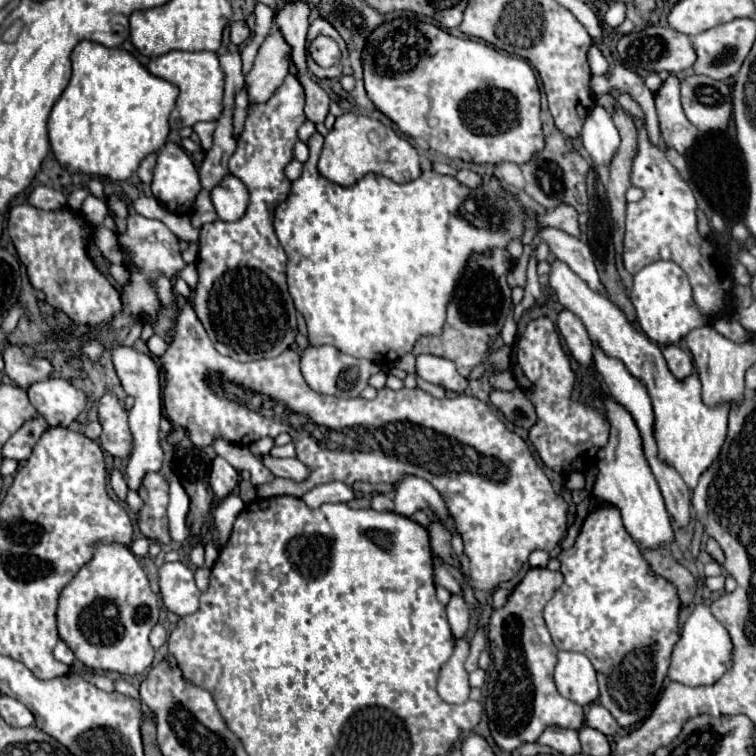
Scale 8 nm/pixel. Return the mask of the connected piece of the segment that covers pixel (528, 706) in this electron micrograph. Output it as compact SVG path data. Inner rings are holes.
M531 568L531 570L523 576L523 580L515 586L515 590L513 590L511 596L507 598L505 606L493 610L493 614L491 614L491 618L489 618L489 634L487 634L487 636L489 636L489 644L491 644L493 668L491 668L491 672L489 672L489 682L491 682L491 686L487 686L487 702L485 702L485 710L487 710L487 716L489 716L489 730L491 730L491 736L495 738L497 746L503 748L505 752L515 750L515 748L519 748L519 746L525 744L525 742L535 742L535 740L541 736L541 732L543 732L547 726L551 726L551 724L557 724L557 726L563 726L563 728L573 728L573 730L579 730L579 728L583 726L583 720L585 720L585 718L583 718L583 708L581 708L579 704L575 704L575 702L563 698L563 696L559 694L559 690L555 688L555 684L553 684L553 668L555 668L555 662L557 662L557 650L555 650L555 646L553 646L553 640L551 640L551 636L549 636L549 632L547 632L545 622L543 622L543 608L545 608L545 604L549 602L549 598L553 596L553 592L555 592L561 584L563 584L563 574L561 574L559 570L553 572L553 570L549 570L549 568ZM533 636L539 636L541 644L535 642Z

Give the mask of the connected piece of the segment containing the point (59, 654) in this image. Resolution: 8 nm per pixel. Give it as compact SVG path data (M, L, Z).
M59 640L59 644L55 646L55 650L53 650L53 654L55 654L55 658L59 660L59 662L63 662L63 664L67 664L67 666L71 666L71 662L75 660L75 656L73 656L73 652L69 650L69 646L63 642L63 640Z

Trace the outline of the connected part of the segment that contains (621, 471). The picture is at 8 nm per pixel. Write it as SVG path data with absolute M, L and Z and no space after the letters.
M603 396L605 418L609 422L609 440L597 452L597 482L593 486L593 496L613 504L619 508L625 530L633 536L633 540L643 548L661 548L673 540L673 528L669 514L663 504L663 496L659 492L657 480L649 468L649 462L643 452L641 432L633 420L633 416L617 404L613 398Z

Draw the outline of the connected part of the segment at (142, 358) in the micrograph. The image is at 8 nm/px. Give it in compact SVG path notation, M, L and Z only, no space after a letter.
M117 346L113 350L113 364L117 370L117 376L123 384L123 390L135 398L133 408L129 410L129 426L133 432L133 450L129 454L129 464L125 468L125 478L129 490L139 492L141 480L149 472L161 470L163 464L163 448L159 444L159 420L161 420L161 384L159 384L159 370L149 354L137 352L135 348Z

